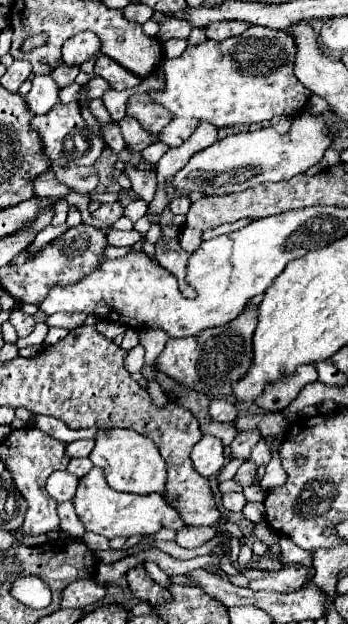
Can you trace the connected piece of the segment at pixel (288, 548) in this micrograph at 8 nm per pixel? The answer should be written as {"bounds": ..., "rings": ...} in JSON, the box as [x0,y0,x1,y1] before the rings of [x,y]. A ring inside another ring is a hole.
{"bounds":[279,535,315,585],"rings":[[[281,535],[279,545],[281,545],[281,559],[287,559],[289,563],[301,563],[307,566],[310,577],[305,585],[309,585],[315,575],[311,553],[309,553],[309,551],[305,551],[305,549],[301,549],[301,547],[297,547],[297,545],[293,543],[293,539],[291,539],[291,537],[287,537],[287,535]]]}

